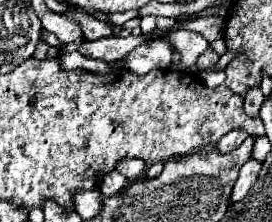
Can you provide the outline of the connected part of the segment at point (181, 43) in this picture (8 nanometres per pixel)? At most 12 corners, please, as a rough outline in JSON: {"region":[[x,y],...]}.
{"region":[[186,29],[168,41],[182,55],[182,69],[192,67],[208,49],[200,33]]}

